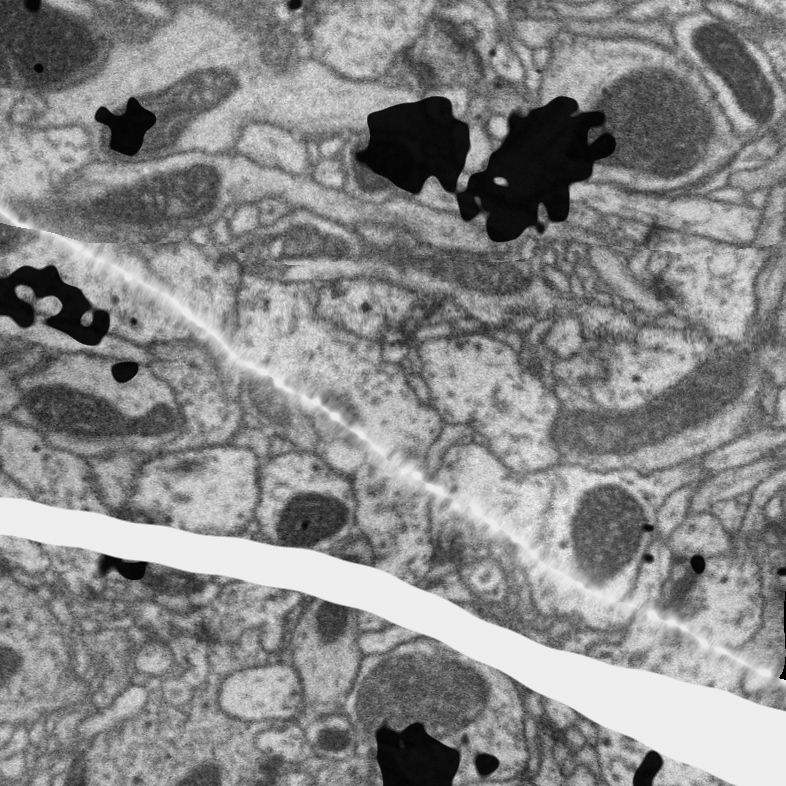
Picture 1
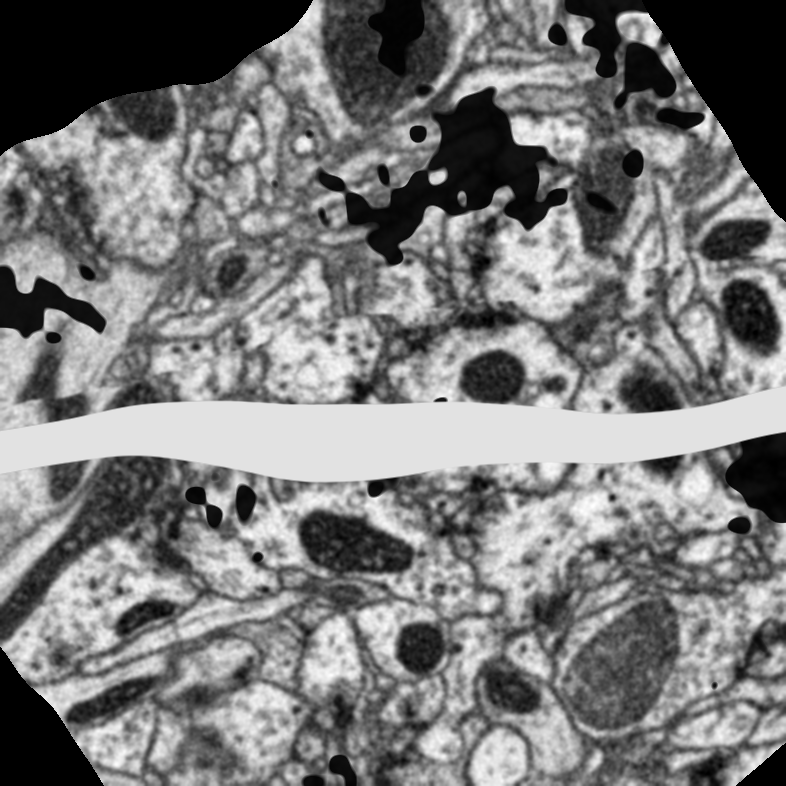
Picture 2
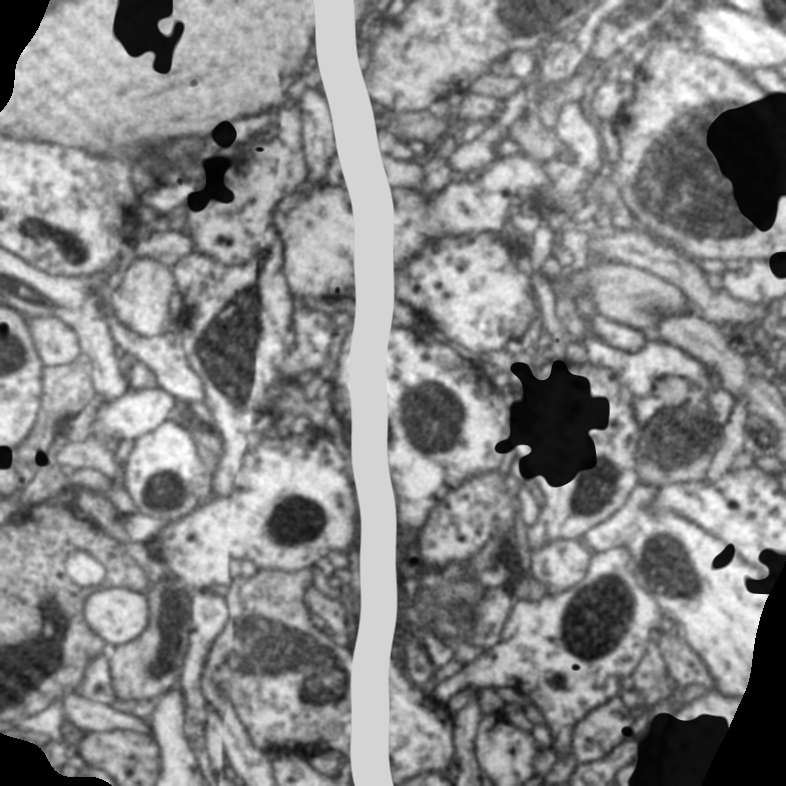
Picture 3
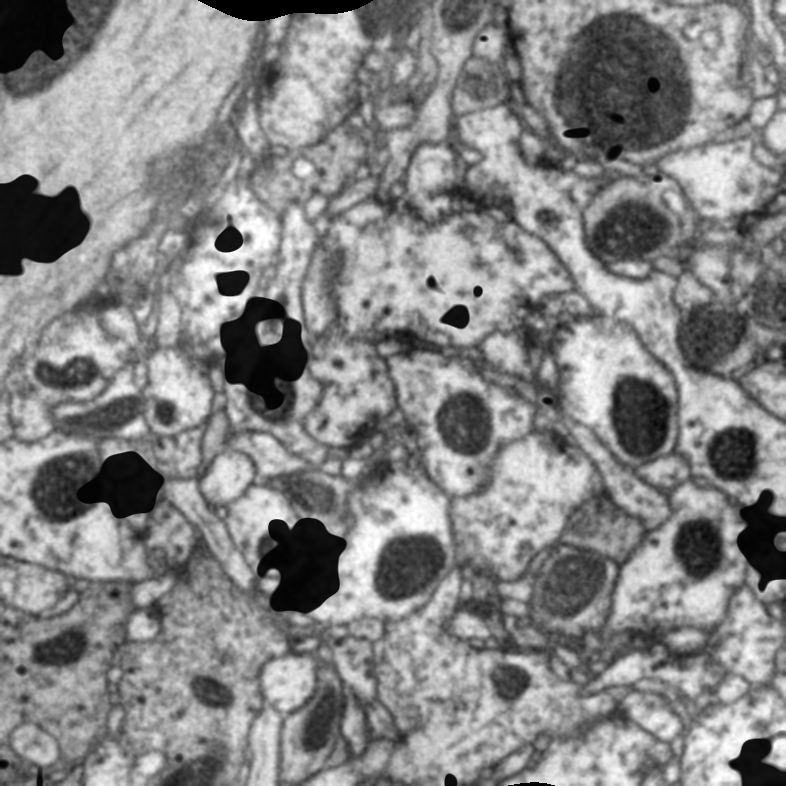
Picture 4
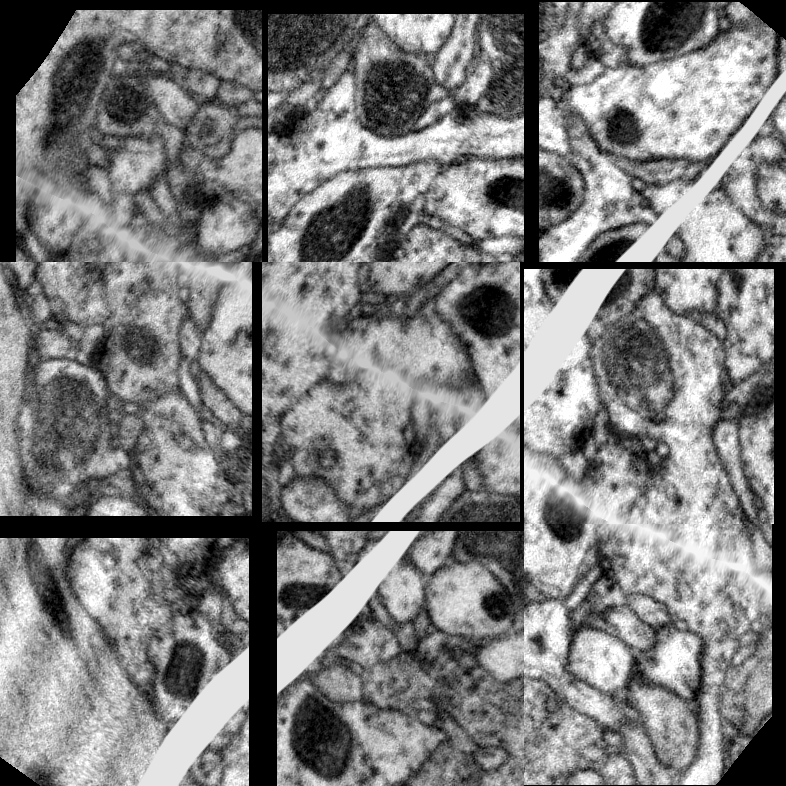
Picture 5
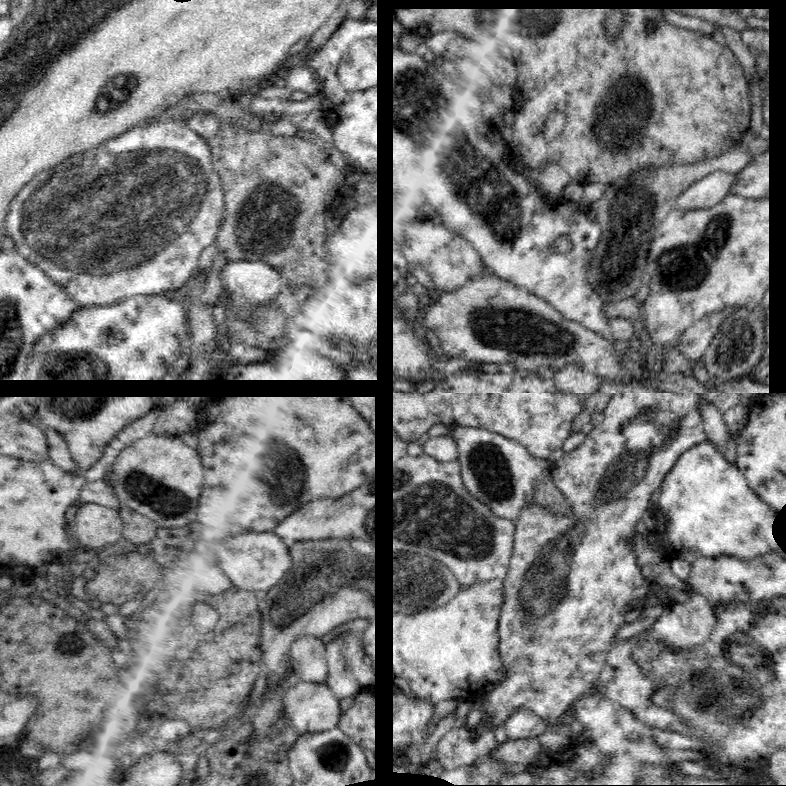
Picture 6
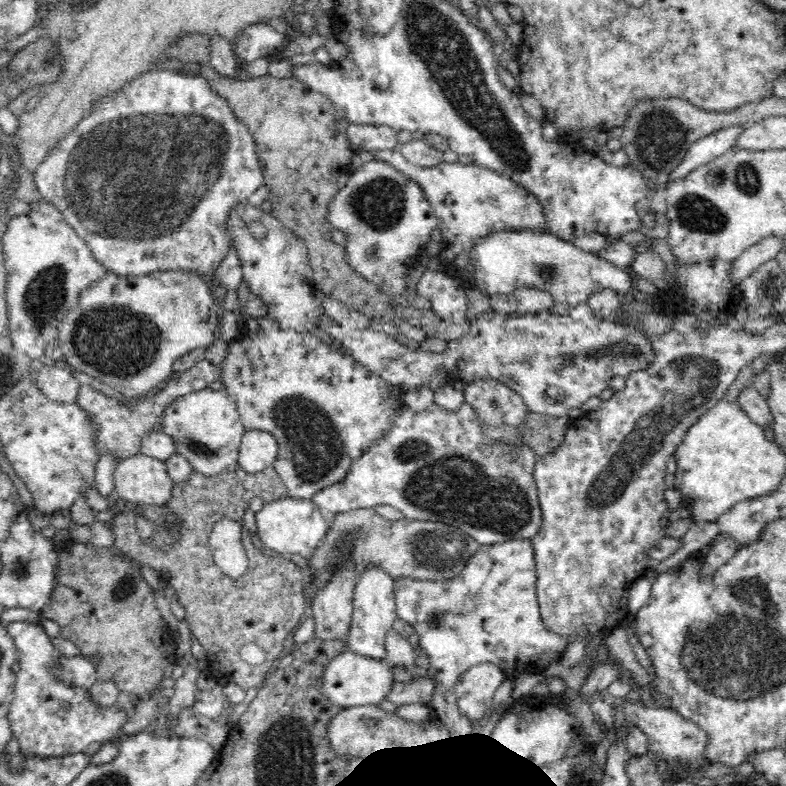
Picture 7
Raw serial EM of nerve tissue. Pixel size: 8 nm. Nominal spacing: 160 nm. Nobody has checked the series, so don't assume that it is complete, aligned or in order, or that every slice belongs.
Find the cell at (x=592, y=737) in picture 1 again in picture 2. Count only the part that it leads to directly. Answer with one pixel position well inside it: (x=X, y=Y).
(x=702, y=551)

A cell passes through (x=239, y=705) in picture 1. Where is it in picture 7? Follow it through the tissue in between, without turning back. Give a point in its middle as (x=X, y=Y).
(x=350, y=680)

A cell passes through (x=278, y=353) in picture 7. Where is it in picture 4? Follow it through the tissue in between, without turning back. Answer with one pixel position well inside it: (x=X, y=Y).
(x=358, y=393)

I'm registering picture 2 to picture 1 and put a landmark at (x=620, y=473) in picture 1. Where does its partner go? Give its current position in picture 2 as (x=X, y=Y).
(x=616, y=343)

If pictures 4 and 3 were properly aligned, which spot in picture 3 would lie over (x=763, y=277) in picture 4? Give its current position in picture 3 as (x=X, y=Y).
(x=761, y=400)

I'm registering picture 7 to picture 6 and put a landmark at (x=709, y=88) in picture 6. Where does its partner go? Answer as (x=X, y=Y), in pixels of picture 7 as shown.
(x=734, y=41)

